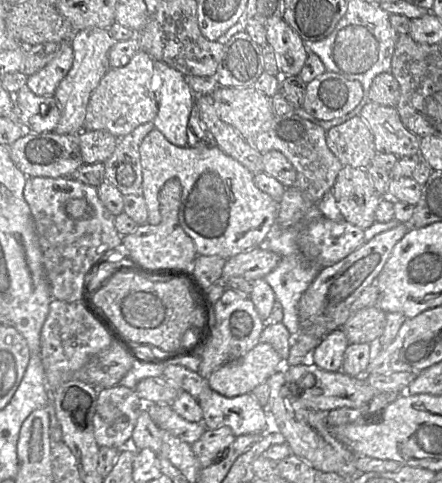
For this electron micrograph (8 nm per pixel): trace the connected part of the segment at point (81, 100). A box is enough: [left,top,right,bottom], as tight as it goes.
[53,27,115,135]

